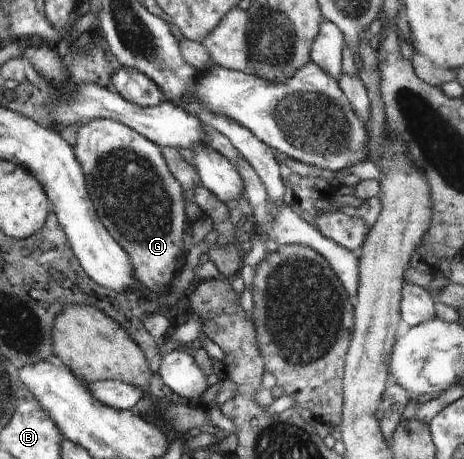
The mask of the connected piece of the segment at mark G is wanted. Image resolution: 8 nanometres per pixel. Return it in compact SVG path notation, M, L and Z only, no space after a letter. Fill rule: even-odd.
M97 118L80 126L73 149L83 165L87 190L89 190L98 216L115 241L118 241L118 244L131 257L138 279L152 297L158 298L160 295L169 293L179 279L188 254L188 251L184 249L187 219L183 217L185 205L183 205L182 184L176 180L173 171L168 168L161 147L123 122Z

